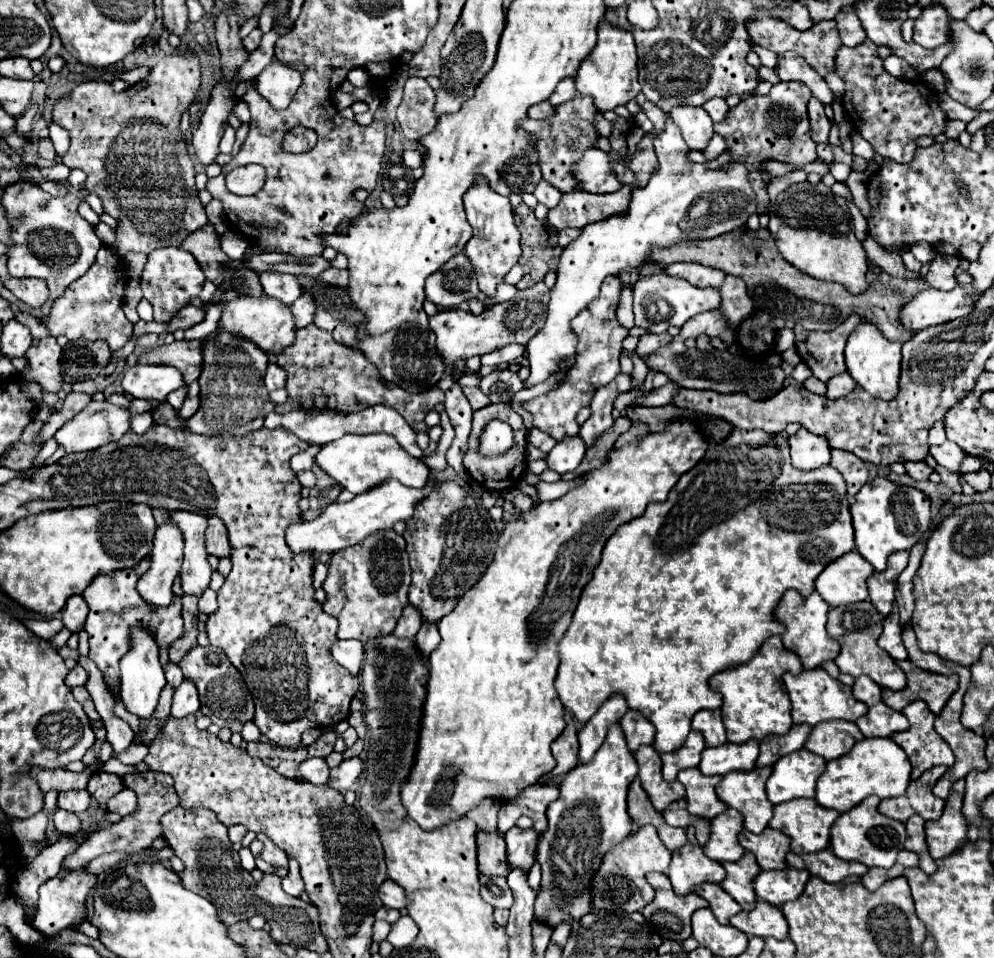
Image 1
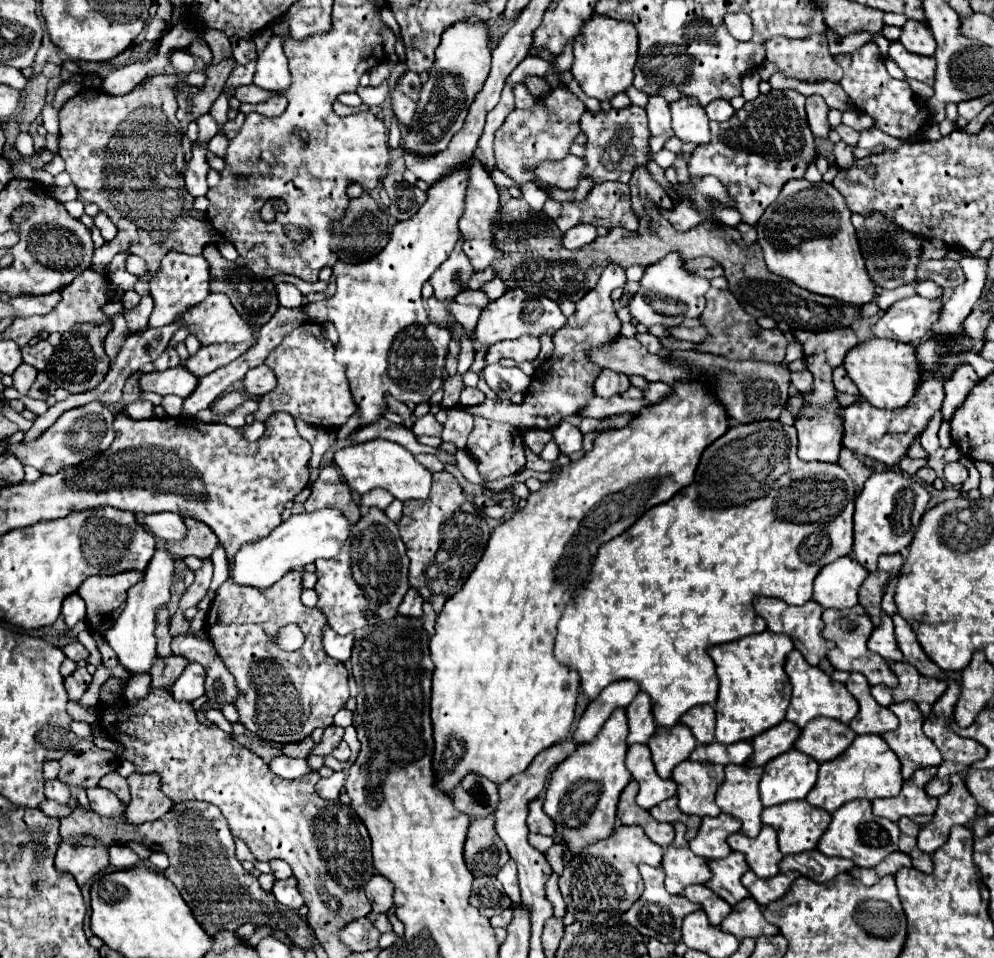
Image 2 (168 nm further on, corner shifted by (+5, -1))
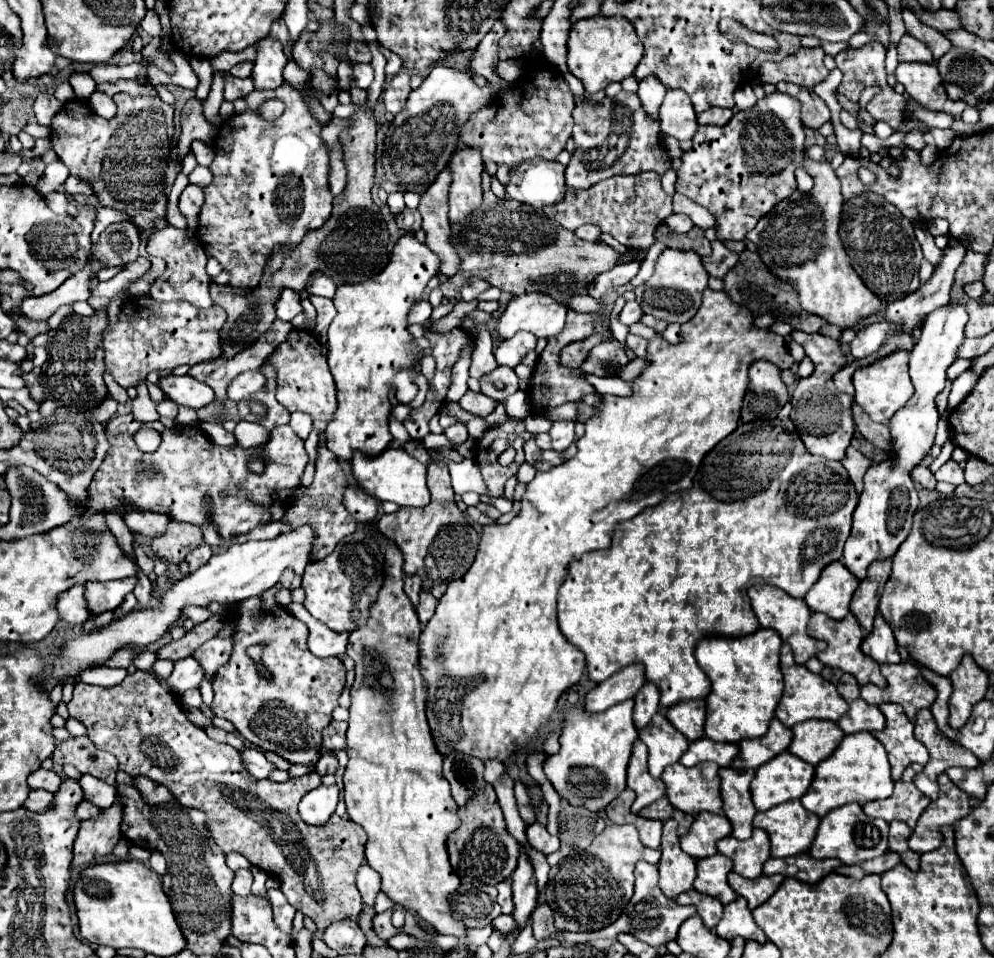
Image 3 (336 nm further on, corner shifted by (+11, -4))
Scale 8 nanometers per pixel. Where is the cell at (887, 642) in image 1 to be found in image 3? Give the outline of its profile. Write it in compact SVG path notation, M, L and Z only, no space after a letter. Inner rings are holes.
M881 615L875 617L875 627L861 643L861 649L865 655L873 657L877 663L899 663L901 661L893 631L885 623L885 619L881 619Z

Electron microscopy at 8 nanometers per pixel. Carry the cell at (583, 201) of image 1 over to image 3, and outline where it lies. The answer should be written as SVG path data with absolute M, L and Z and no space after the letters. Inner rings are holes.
M653 171L629 177L611 177L587 191L567 191L565 199L543 207L549 219L555 219L561 227L575 231L585 223L597 225L601 231L611 233L619 243L631 249L647 249L653 245L655 227L673 215L671 197L661 187L661 177Z

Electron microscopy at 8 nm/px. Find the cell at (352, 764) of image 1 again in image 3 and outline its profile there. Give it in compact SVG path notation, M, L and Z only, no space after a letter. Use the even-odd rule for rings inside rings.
M319 785L301 799L299 813L303 821L309 825L323 825L335 811L337 799L339 799L337 785Z

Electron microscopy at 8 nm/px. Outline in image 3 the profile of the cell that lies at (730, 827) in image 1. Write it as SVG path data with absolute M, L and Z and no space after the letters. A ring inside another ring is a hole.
M699 813L687 835L681 837L681 849L693 859L711 857L717 853L717 841L731 835L731 823L725 815Z

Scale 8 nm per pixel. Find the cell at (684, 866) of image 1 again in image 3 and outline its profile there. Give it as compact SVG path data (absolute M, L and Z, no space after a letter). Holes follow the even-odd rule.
M675 819L663 823L661 853L663 855L659 861L659 887L663 895L675 899L679 893L691 891L695 881L695 861L679 847Z

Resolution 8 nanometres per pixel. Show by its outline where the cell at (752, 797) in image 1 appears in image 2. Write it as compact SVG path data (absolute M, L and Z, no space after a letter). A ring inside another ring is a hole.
M725 766L725 782L717 792L717 806L741 820L741 832L745 836L755 838L761 830L761 810L763 804L759 800L759 780L763 776L761 766Z

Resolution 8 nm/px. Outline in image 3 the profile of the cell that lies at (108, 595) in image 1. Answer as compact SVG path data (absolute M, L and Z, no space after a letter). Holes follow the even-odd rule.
M125 577L105 583L87 583L85 601L89 603L89 611L93 615L101 615L109 609L117 609L123 603L125 595L135 589L135 585L137 585L137 577Z

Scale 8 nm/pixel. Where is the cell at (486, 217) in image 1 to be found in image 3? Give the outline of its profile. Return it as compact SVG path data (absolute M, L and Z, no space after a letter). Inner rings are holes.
M465 147L451 157L453 183L449 189L449 221L459 223L483 203L481 171L483 161L479 149Z

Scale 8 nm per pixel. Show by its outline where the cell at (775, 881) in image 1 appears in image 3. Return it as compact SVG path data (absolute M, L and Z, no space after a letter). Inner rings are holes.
M735 871L729 873L729 885L733 887L733 891L741 897L745 897L749 901L749 909L759 907L761 903L765 903L775 891L777 887L783 883L783 875L763 875L757 879L745 879L741 875L737 875Z

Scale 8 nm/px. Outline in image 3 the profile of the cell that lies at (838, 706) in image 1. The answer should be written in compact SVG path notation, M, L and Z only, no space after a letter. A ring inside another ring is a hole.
M783 643L783 647L781 647L781 671L783 671L783 679L785 679L785 691L783 691L783 697L777 705L775 717L785 727L793 727L793 725L807 721L807 719L837 721L837 719L841 719L841 715L845 715L847 703L845 703L845 699L841 699L837 687L833 683L825 681L821 675L811 673L807 667L797 665L793 659L793 651L787 643Z

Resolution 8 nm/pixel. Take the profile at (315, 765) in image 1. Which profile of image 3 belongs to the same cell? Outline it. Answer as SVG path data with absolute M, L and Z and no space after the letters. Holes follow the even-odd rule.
M247 749L243 751L243 763L247 767L247 771L255 777L255 779L267 779L277 767L265 757L265 753L261 749Z

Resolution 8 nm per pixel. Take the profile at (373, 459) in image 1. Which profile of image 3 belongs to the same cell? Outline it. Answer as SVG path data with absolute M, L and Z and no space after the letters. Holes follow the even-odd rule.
M387 447L377 457L365 457L361 451L353 451L351 459L351 477L367 495L379 501L391 501L397 505L411 505L411 507L425 507L429 503L429 489L427 489L427 467L413 459L399 447Z

